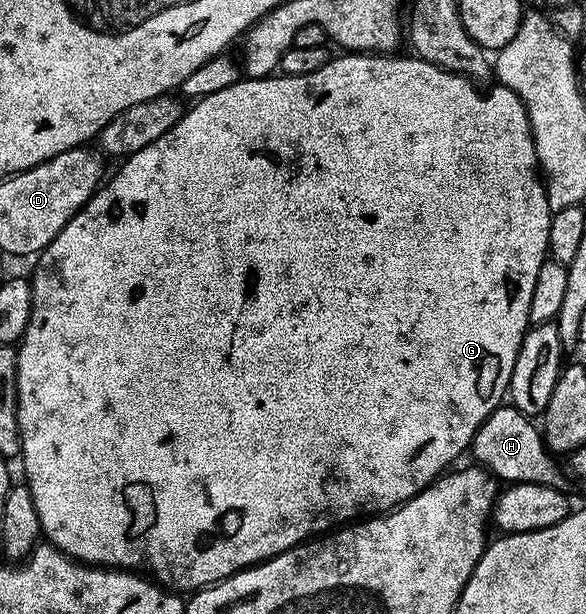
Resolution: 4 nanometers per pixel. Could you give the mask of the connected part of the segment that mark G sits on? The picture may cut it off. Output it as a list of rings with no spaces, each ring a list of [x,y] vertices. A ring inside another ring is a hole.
[[[415,54],[337,55],[315,70],[315,74],[274,74],[258,80],[241,78],[226,89],[202,96],[192,105],[194,108],[186,110],[183,118],[179,118],[179,122],[163,134],[163,138],[155,138],[155,142],[143,146],[143,150],[124,157],[120,161],[121,169],[102,183],[92,198],[74,214],[71,222],[67,222],[67,226],[63,226],[59,235],[36,257],[37,265],[31,275],[31,318],[17,348],[17,432],[21,436],[19,461],[25,467],[24,483],[29,485],[31,498],[35,498],[42,537],[70,560],[118,570],[140,570],[156,583],[172,586],[181,594],[207,588],[244,568],[275,558],[296,544],[320,537],[334,526],[391,512],[400,504],[406,504],[442,475],[452,465],[449,464],[452,460],[460,458],[461,451],[472,445],[473,435],[482,422],[496,408],[502,407],[509,390],[511,370],[515,370],[519,346],[530,327],[529,311],[531,294],[535,294],[535,278],[539,278],[539,270],[545,264],[549,251],[551,213],[545,182],[537,167],[527,110],[509,88],[492,86],[481,93],[477,89],[480,87],[469,77],[443,70],[438,64],[421,60]]]

